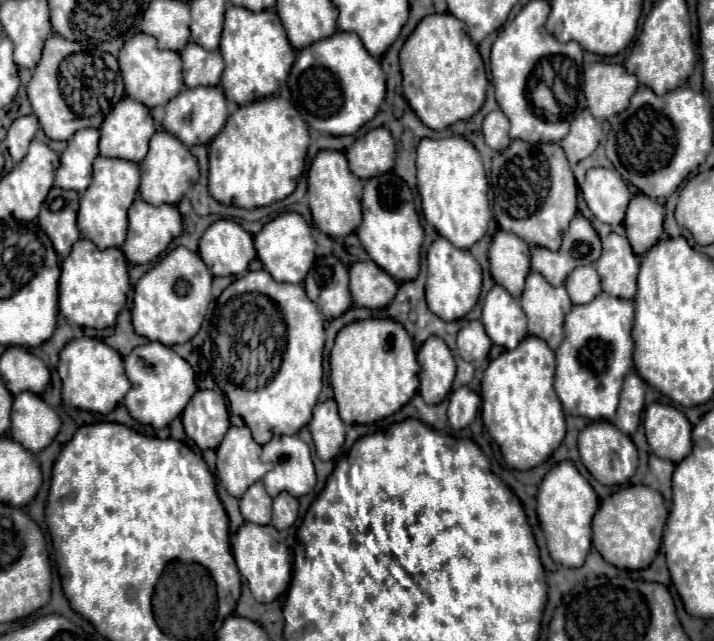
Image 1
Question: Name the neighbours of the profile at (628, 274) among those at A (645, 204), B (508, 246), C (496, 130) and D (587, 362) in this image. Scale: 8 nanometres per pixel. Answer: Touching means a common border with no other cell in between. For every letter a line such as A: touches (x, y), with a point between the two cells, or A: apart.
A: touches (630, 244)
B: apart
C: apart
D: touches (616, 297)

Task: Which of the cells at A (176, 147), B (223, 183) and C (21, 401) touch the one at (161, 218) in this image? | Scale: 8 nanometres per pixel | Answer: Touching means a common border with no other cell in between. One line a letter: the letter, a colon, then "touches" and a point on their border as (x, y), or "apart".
A: touches (155, 204)
B: apart
C: apart

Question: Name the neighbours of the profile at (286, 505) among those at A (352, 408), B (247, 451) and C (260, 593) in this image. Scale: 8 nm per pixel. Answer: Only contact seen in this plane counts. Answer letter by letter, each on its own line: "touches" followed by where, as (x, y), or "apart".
A: apart
B: apart
C: touches (276, 528)

